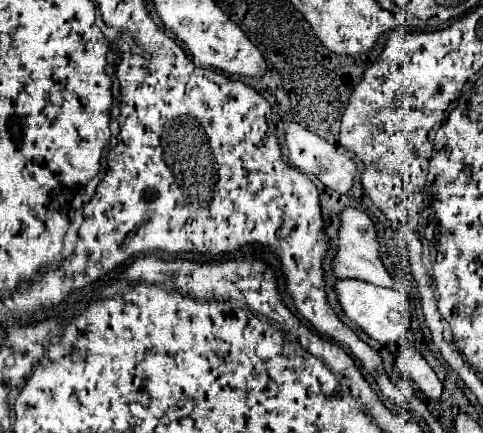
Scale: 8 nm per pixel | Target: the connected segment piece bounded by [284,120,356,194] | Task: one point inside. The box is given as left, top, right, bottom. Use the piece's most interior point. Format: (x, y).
(310, 154)

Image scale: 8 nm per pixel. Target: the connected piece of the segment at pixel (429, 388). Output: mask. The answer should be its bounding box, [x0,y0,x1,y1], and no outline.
[394,348,442,398]

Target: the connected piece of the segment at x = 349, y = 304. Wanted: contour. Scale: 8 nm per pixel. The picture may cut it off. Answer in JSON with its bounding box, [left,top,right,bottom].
[334,278,410,344]

